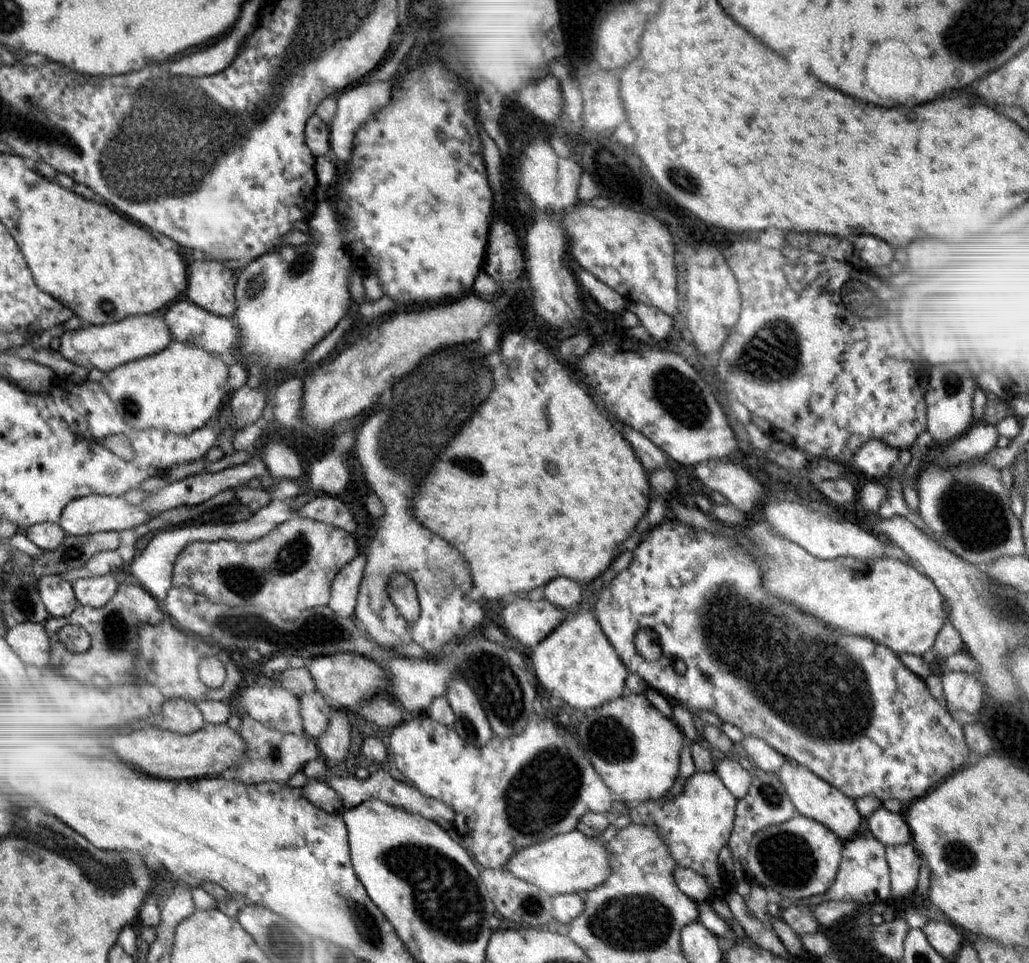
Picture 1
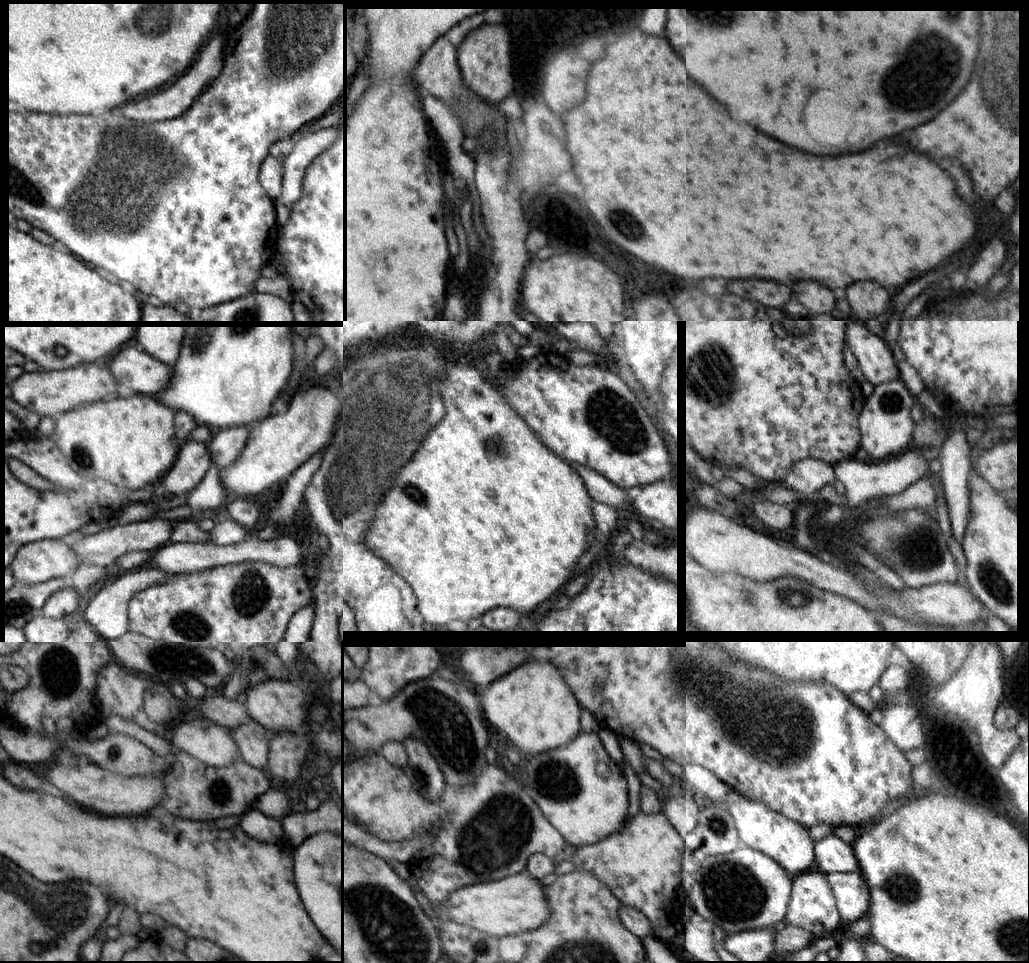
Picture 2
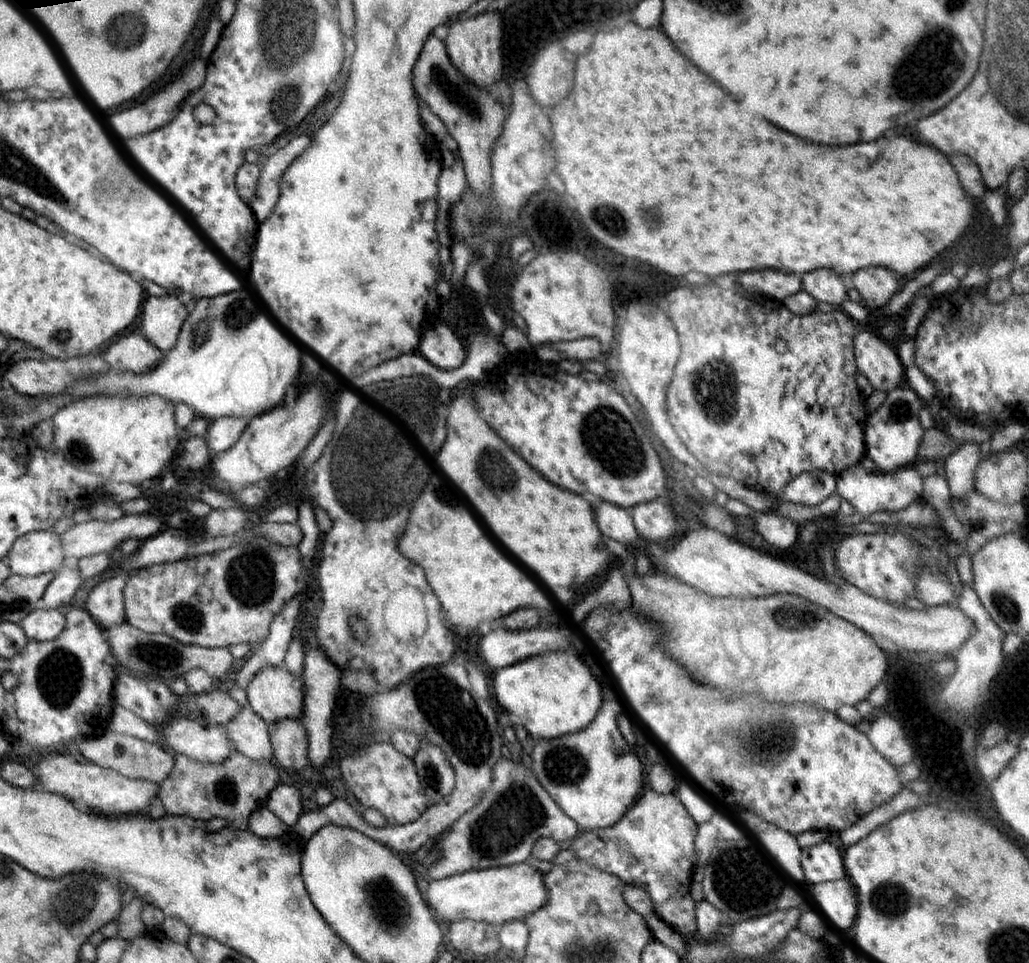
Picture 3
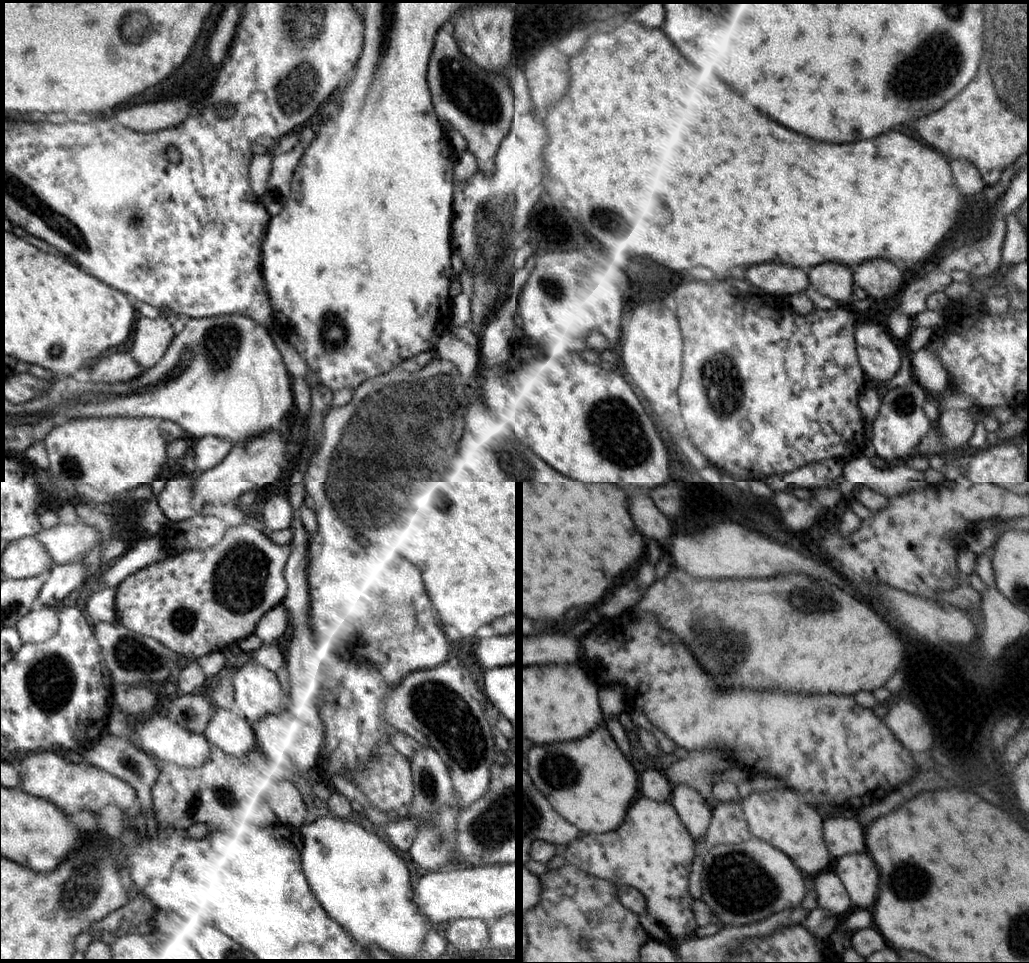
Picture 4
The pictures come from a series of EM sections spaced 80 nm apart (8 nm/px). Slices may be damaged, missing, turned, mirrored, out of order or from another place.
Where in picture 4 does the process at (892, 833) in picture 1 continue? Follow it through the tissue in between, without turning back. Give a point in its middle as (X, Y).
(844, 836)

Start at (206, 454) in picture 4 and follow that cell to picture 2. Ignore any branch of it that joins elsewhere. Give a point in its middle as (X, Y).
(225, 447)

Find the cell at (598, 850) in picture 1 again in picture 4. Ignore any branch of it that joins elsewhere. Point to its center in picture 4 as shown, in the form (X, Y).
(488, 893)

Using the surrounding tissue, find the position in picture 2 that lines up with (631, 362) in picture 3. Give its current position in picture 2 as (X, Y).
(629, 343)

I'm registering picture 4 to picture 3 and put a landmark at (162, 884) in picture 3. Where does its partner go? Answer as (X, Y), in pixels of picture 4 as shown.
(158, 886)

